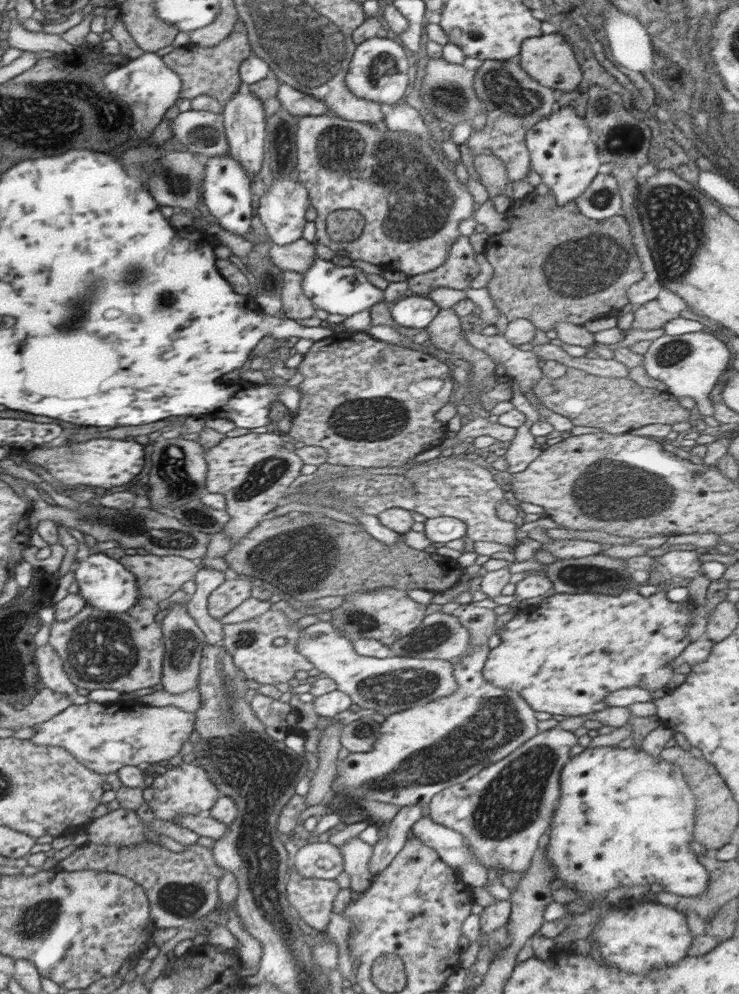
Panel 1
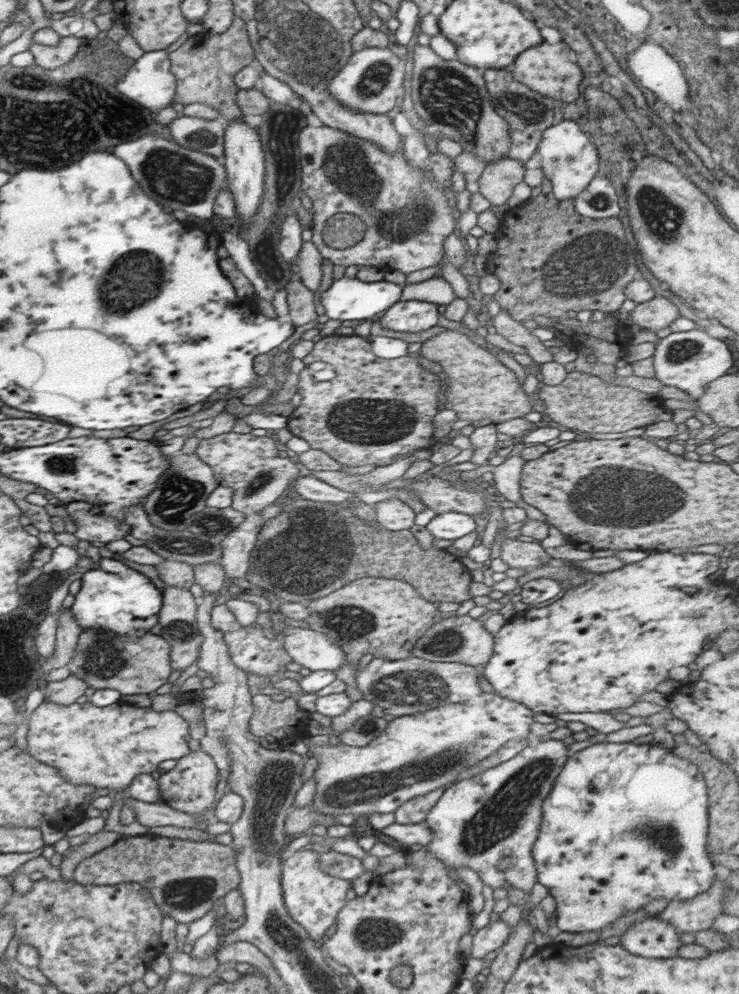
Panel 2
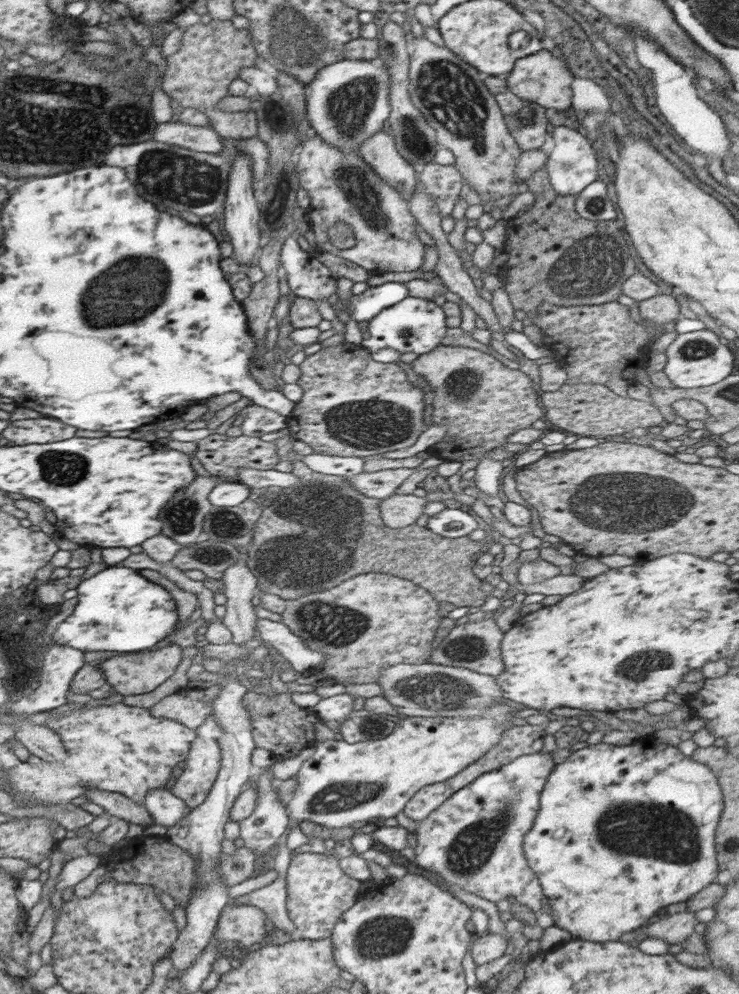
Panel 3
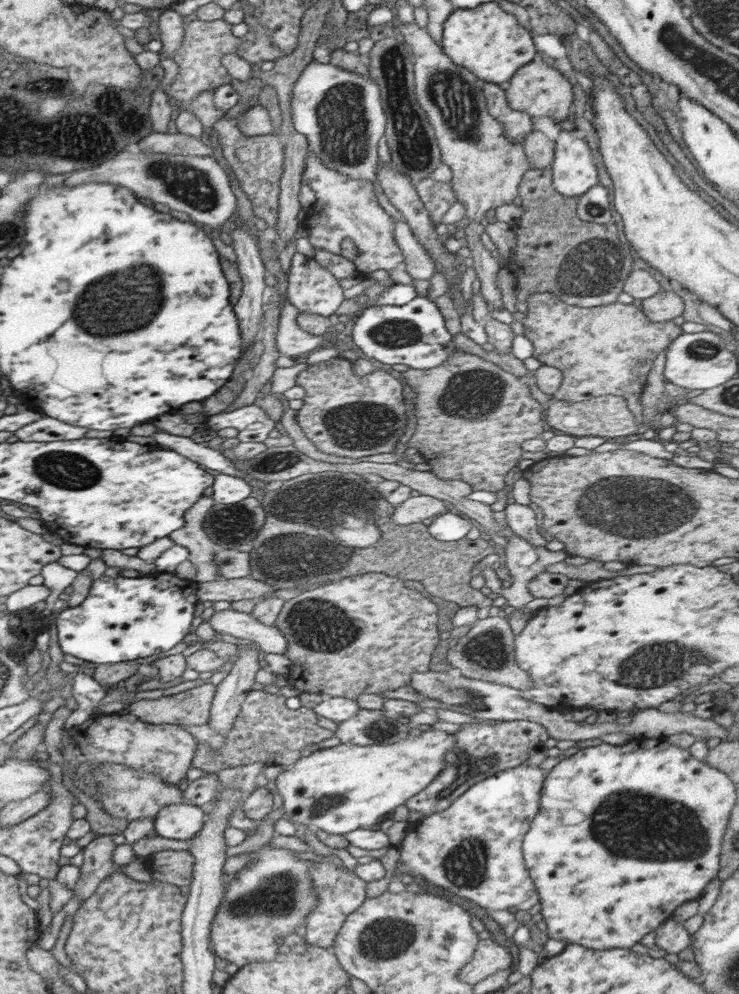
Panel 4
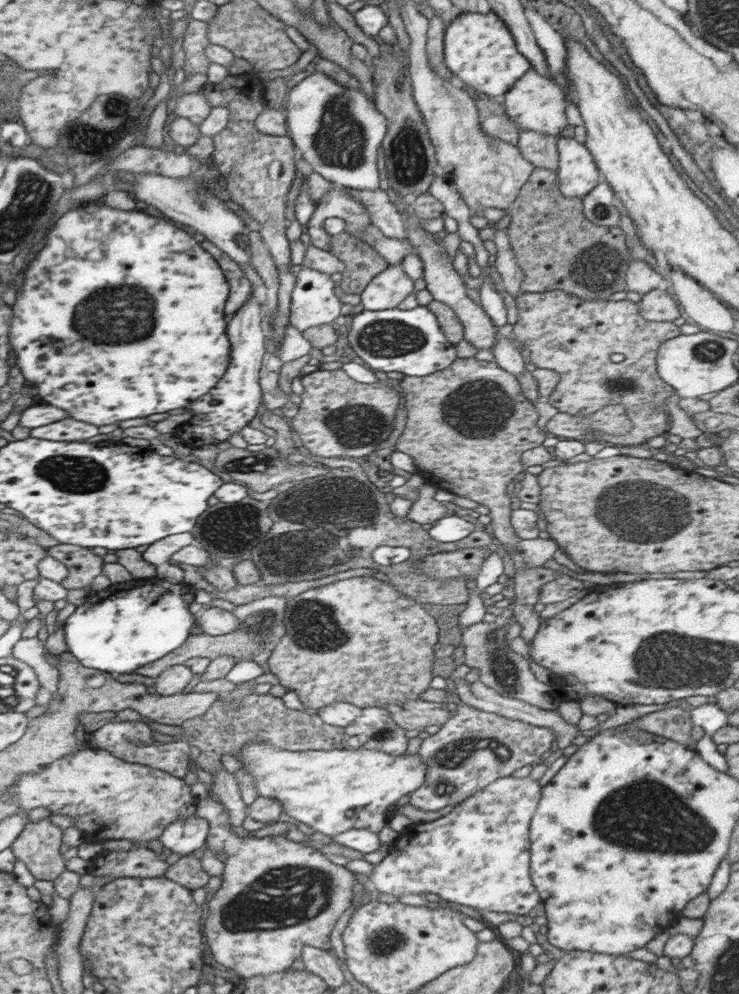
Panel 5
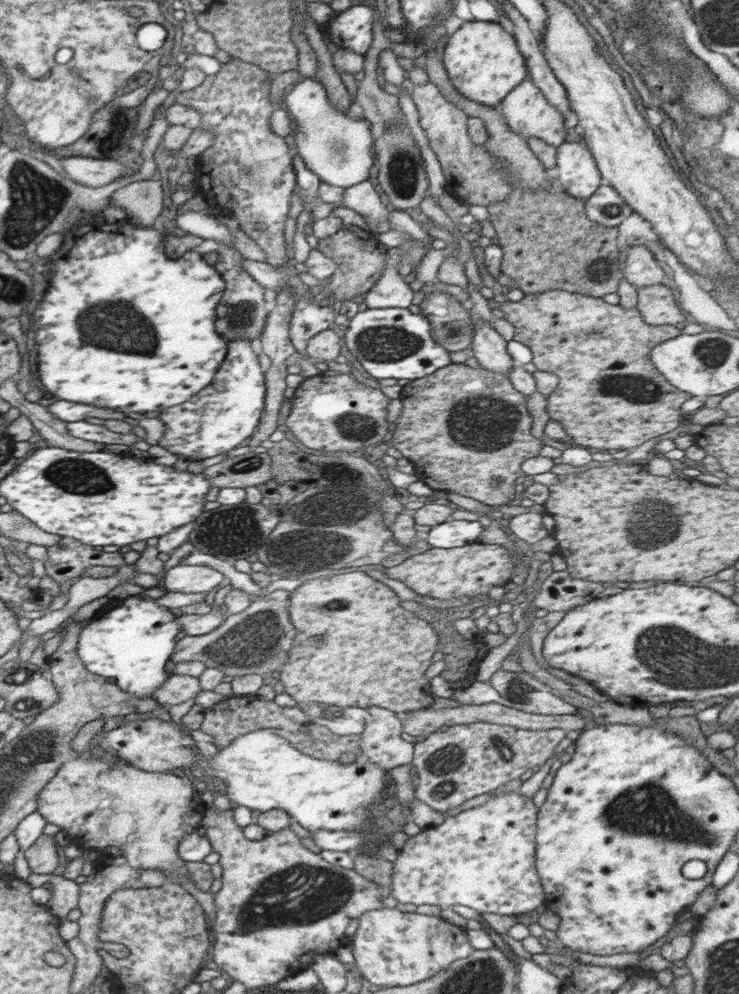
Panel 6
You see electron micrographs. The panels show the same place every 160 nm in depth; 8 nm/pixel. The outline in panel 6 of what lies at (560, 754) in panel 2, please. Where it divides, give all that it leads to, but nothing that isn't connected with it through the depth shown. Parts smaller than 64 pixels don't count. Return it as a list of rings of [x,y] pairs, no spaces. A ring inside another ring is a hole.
[[[516,789],[512,792],[502,793],[502,795],[497,793],[497,795],[492,796],[483,806],[449,816],[442,824],[421,830],[417,835],[409,837],[407,843],[399,850],[399,855],[393,862],[391,886],[385,890],[386,894],[391,894],[402,904],[415,904],[416,906],[434,904],[440,907],[448,907],[449,905],[456,904],[456,906],[468,906],[468,908],[473,908],[479,913],[501,914],[506,916],[524,914],[524,912],[536,910],[538,906],[545,904],[546,898],[546,893],[544,892],[544,887],[535,865],[537,812],[538,808],[535,806],[533,800],[530,799],[530,797],[524,797],[524,795],[519,792],[519,789]]]

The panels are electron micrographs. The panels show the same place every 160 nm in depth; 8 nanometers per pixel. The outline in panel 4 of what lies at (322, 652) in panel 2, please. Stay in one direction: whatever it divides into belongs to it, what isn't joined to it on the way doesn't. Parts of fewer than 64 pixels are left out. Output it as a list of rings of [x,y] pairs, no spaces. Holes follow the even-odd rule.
[[[232,608],[215,611],[208,621],[216,632],[251,640],[266,654],[284,654],[288,648],[286,637],[275,624],[266,626],[250,613],[235,611]]]

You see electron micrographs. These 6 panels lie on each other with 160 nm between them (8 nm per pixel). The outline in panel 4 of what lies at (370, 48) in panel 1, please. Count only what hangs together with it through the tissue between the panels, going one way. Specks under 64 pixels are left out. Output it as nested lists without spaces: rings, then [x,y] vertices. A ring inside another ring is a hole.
[[[313,60],[302,72],[294,86],[294,96],[289,104],[293,127],[308,139],[309,152],[313,152],[328,169],[342,173],[354,181],[368,181],[374,185],[374,193],[384,209],[390,209],[387,199],[377,179],[378,142],[385,135],[387,117],[382,105],[381,92],[376,82],[367,75],[348,72],[336,65],[319,64]]]

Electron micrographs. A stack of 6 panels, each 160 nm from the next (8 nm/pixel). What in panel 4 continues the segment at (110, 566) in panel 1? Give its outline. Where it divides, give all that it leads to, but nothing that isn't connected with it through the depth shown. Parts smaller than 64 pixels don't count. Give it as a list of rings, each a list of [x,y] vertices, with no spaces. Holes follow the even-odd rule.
[[[160,573],[137,578],[108,578],[93,580],[88,597],[82,604],[63,610],[57,616],[60,648],[66,655],[102,664],[117,664],[127,661],[144,660],[147,657],[164,654],[181,644],[184,637],[192,632],[197,622],[194,617],[196,604],[194,581],[180,580],[174,573]]]

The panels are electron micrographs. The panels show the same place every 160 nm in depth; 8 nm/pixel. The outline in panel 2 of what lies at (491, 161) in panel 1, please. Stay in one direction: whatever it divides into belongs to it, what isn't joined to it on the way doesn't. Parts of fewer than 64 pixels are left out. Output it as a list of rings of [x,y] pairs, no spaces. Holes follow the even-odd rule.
[[[509,157],[488,164],[479,178],[479,193],[491,204],[506,204],[514,187],[523,181],[524,172],[524,163]]]

